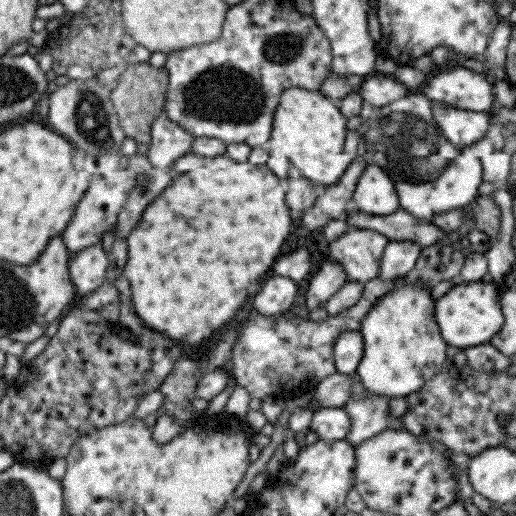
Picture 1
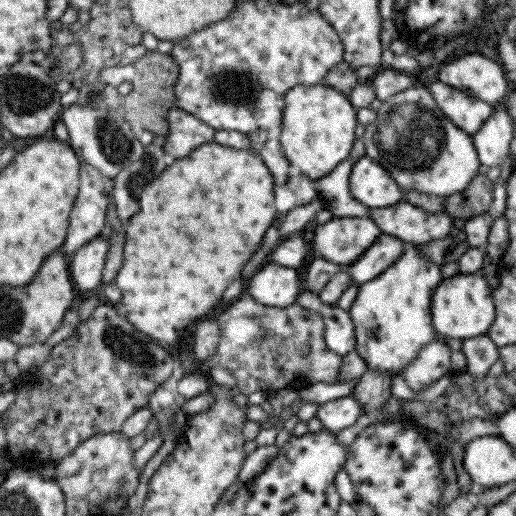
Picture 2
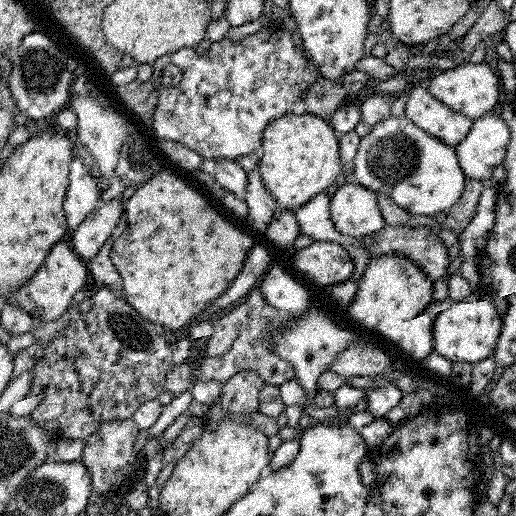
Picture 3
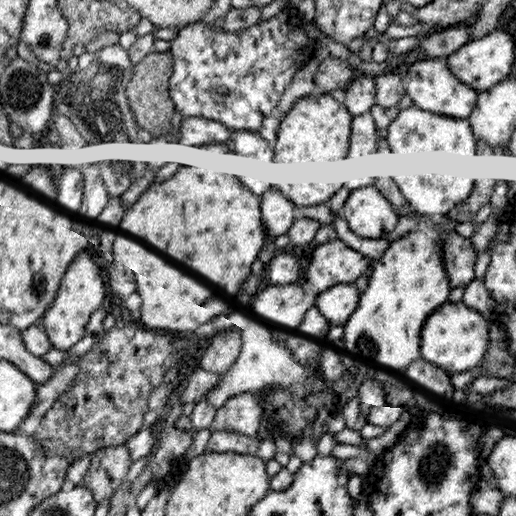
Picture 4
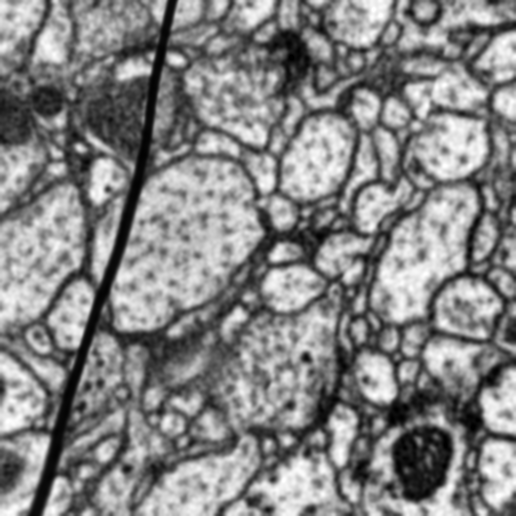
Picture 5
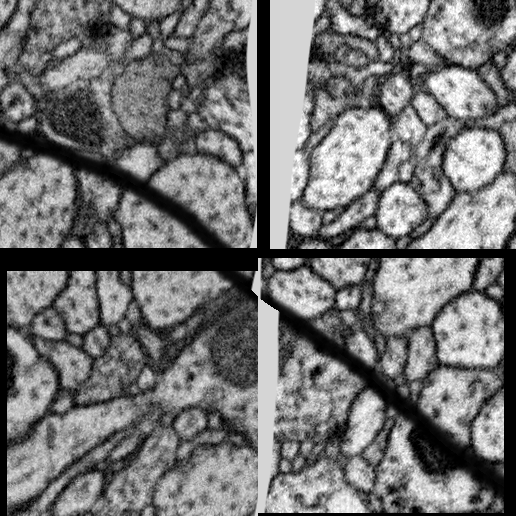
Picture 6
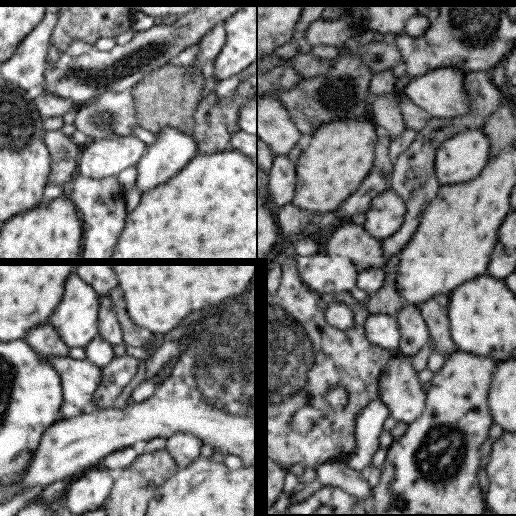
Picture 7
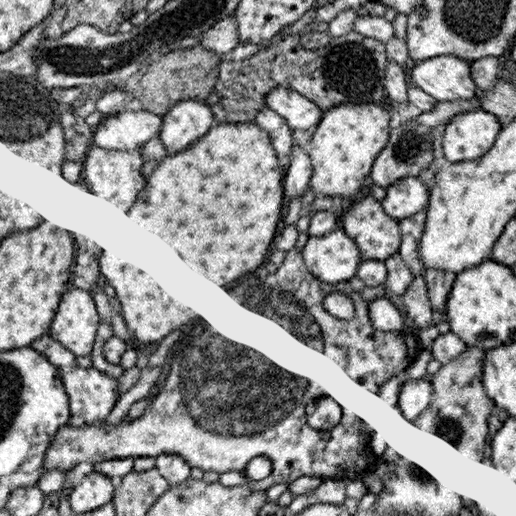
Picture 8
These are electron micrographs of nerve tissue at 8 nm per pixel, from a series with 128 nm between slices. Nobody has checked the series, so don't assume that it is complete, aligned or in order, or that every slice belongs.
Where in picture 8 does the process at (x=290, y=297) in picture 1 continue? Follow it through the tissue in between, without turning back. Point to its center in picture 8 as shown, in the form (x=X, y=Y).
(x=334, y=258)

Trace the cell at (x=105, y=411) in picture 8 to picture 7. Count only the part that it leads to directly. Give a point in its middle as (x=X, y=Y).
(x=81, y=379)

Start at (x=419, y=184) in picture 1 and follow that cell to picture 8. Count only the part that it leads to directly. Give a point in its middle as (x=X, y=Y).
(x=471, y=135)

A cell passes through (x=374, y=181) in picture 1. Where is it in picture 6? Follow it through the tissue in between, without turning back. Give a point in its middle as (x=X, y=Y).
(x=401, y=210)

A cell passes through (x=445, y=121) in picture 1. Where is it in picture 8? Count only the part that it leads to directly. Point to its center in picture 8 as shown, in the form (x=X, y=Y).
(x=449, y=78)

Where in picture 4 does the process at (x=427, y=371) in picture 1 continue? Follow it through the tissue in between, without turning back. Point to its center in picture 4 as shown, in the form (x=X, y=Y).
(x=409, y=283)

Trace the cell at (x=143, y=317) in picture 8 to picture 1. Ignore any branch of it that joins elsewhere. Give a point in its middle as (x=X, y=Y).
(x=215, y=230)

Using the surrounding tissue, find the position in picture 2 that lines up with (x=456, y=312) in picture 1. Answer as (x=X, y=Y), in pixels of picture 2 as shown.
(x=445, y=302)

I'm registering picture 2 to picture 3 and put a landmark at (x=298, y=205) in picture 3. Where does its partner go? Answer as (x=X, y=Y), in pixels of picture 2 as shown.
(x=321, y=178)

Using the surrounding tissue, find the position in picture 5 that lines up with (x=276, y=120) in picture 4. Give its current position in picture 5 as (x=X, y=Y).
(x=276, y=134)

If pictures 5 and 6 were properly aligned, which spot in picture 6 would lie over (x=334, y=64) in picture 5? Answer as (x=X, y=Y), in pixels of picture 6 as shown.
(x=370, y=56)

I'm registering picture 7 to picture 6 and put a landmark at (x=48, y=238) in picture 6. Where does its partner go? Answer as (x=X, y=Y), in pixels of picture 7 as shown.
(x=49, y=274)

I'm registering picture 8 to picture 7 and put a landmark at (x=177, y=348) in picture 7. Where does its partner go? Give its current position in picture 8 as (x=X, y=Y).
(x=170, y=357)

